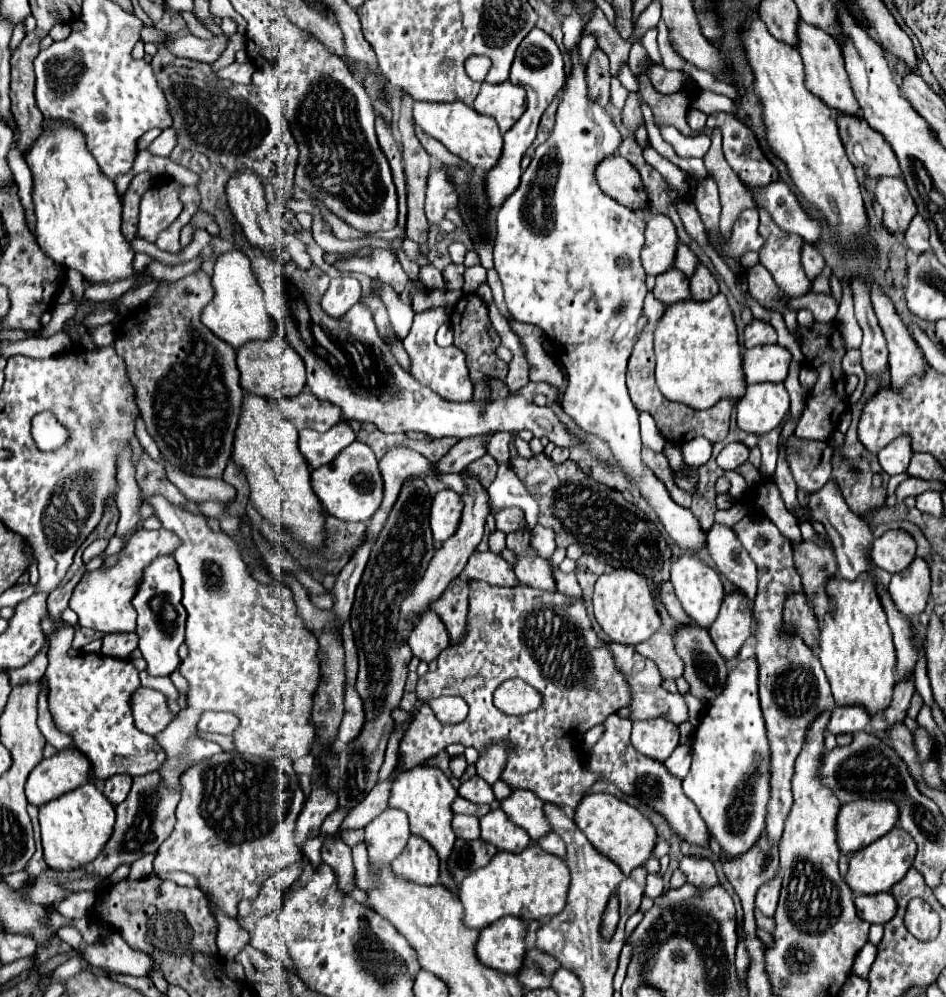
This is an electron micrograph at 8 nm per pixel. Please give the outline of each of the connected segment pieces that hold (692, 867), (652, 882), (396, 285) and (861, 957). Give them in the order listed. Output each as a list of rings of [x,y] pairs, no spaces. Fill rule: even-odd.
[[[686,855],[680,861],[680,869],[686,873],[688,883],[698,887],[698,889],[708,889],[708,887],[714,887],[718,883],[716,869],[714,869],[714,863],[710,859]]]
[[[648,875],[648,881],[646,881],[646,895],[656,899],[658,895],[662,895],[662,889],[664,889],[664,883],[662,883],[662,875]]]
[[[376,249],[372,253],[374,255],[366,257],[366,259],[360,259],[360,257],[344,259],[336,267],[340,271],[358,271],[358,273],[368,275],[370,279],[380,279],[380,281],[392,285],[392,289],[400,295],[408,283],[408,275],[404,273],[398,259],[390,251],[384,251],[384,249]]]
[[[866,943],[866,947],[854,959],[852,973],[856,973],[858,977],[868,979],[868,971],[870,971],[870,965],[874,963],[874,957],[876,957],[876,947],[872,943]]]

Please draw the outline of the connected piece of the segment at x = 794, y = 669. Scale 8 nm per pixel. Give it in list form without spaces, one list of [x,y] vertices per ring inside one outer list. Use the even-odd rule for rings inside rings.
[[[758,515],[744,517],[732,529],[744,549],[750,553],[754,563],[758,565],[758,593],[754,599],[754,629],[756,629],[756,661],[758,661],[758,695],[762,717],[766,723],[766,737],[770,743],[770,807],[766,815],[766,829],[770,841],[778,843],[784,831],[784,821],[792,807],[792,775],[794,775],[794,759],[804,745],[804,735],[808,725],[820,715],[824,709],[834,709],[834,699],[830,693],[828,679],[822,671],[818,657],[798,635],[784,635],[782,629],[782,607],[788,591],[802,591],[800,575],[796,573],[792,561],[792,545],[778,531],[778,527]],[[758,539],[766,539],[764,545],[758,547]]]

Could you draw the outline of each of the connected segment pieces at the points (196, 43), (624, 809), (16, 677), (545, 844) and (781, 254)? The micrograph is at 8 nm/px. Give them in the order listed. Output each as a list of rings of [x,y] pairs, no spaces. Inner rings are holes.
[[[192,33],[170,35],[164,43],[176,57],[196,59],[202,63],[214,63],[228,45],[228,35],[216,35],[212,39],[198,39]]]
[[[596,793],[596,795],[586,795],[574,815],[576,825],[582,829],[582,833],[588,837],[588,841],[606,857],[610,857],[622,873],[628,876],[632,869],[640,867],[646,859],[650,859],[652,849],[656,845],[656,827],[652,821],[642,815],[636,807],[628,805],[626,801],[608,795],[608,793]]]
[[[44,647],[26,667],[22,669],[16,669],[16,671],[10,671],[8,673],[8,679],[10,679],[10,685],[16,687],[16,685],[24,685],[24,683],[36,683],[44,677],[44,671],[48,667],[48,659],[46,659],[46,653],[48,653],[48,647]]]
[[[548,833],[546,837],[542,837],[542,839],[538,841],[538,845],[540,845],[544,851],[552,853],[552,855],[566,857],[566,845],[564,845],[564,841],[562,841],[556,833]]]
[[[758,205],[760,211],[760,235],[766,239],[762,251],[760,251],[760,263],[772,273],[778,287],[790,295],[790,297],[802,297],[810,289],[810,279],[806,277],[802,263],[800,263],[800,251],[802,251],[802,239],[794,233],[786,233],[778,229],[770,213]]]

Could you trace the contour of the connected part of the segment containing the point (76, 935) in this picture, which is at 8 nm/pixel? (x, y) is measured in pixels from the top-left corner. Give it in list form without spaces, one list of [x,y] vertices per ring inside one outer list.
[[[64,925],[64,927],[58,931],[58,937],[60,937],[62,941],[66,941],[68,945],[72,945],[72,947],[80,947],[80,943],[82,943],[80,931],[78,931],[76,927],[72,927],[72,925]]]

